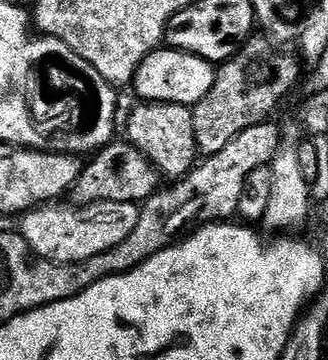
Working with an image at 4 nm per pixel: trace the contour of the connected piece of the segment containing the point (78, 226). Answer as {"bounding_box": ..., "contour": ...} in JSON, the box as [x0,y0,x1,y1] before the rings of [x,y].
{"bounding_box":[19,203,143,265],"contour":[[[50,203],[30,209],[20,218],[19,226],[21,238],[29,244],[33,254],[60,265],[74,265],[95,255],[103,255],[103,251],[111,251],[111,247],[119,247],[119,243],[123,243],[123,239],[127,239],[143,219],[142,206],[137,203],[61,204],[65,203]]]}

